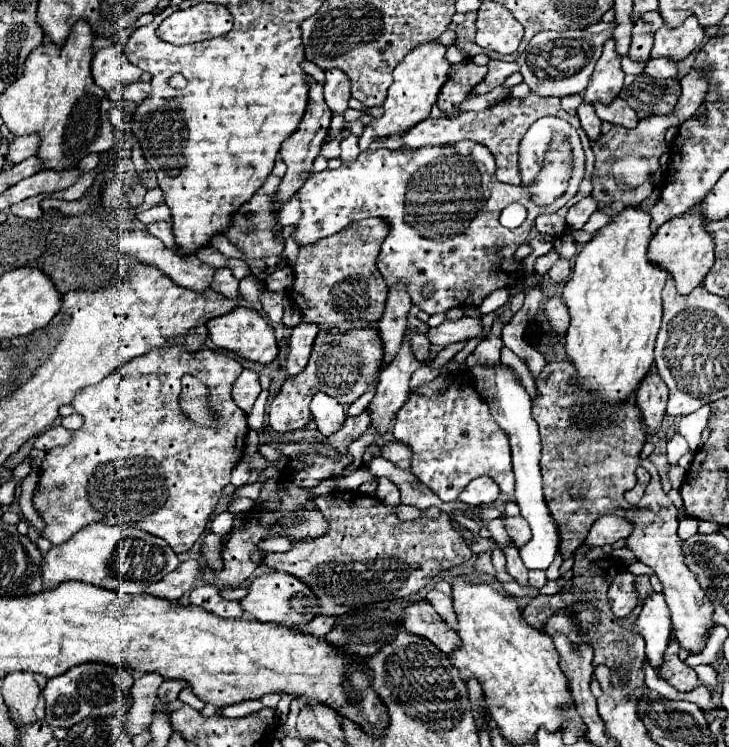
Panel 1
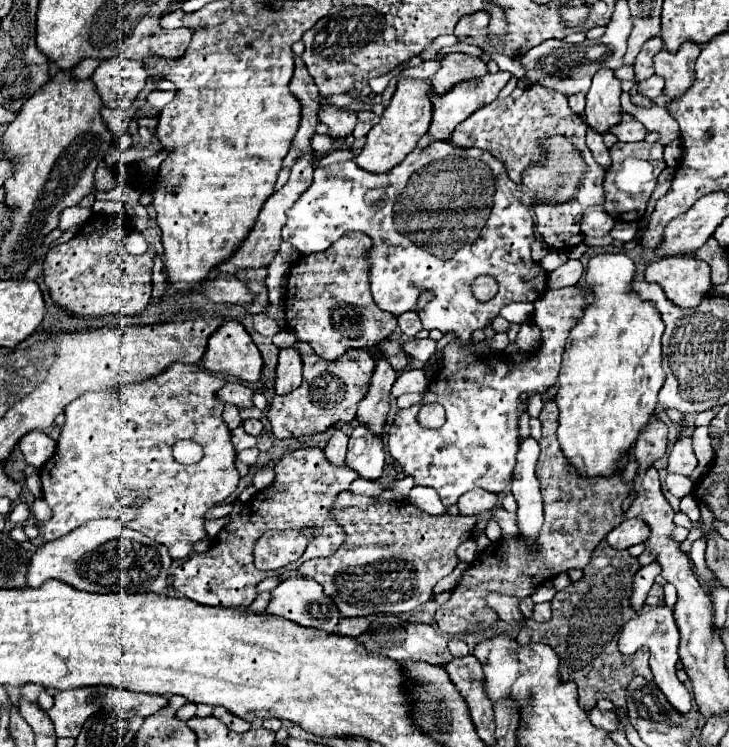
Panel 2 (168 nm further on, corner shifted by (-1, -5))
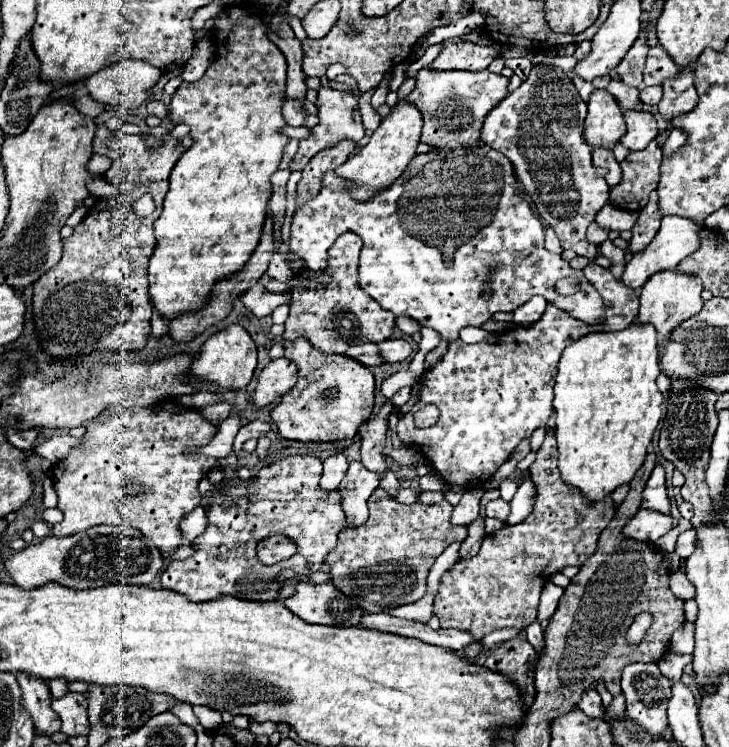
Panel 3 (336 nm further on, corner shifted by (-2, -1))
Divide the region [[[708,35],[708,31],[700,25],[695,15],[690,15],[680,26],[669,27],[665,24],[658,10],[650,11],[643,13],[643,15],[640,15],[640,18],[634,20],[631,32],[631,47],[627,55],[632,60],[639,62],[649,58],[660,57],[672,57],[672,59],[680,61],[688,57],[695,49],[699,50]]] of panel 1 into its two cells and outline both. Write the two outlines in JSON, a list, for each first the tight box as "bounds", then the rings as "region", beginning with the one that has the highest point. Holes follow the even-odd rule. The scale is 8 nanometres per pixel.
[{"bounds":[627,10,665,62],"region":[[[658,10],[643,13],[640,18],[635,19],[631,32],[631,47],[627,55],[639,62],[649,59],[654,34],[662,25],[665,25],[665,21]]]},{"bounds":[650,15,708,61],"region":[[[690,15],[682,25],[662,25],[654,34],[650,58],[672,57],[680,61],[703,46],[708,31],[700,25],[695,15]]]}]

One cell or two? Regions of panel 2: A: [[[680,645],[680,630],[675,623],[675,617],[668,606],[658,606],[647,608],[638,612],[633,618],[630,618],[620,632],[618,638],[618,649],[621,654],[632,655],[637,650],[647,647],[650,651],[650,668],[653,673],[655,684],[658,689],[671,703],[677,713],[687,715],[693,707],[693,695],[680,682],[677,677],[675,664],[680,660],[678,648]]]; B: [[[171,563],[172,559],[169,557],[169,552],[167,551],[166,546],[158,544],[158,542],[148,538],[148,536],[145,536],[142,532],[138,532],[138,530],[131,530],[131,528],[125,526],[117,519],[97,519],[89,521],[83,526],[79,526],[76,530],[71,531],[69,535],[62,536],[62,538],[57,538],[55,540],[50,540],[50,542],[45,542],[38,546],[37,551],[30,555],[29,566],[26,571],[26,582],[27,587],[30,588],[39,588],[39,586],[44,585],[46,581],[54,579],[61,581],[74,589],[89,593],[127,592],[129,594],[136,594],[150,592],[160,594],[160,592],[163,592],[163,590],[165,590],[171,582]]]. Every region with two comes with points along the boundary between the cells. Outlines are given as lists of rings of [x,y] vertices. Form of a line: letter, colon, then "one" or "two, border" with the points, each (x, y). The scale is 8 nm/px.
A: one
B: one

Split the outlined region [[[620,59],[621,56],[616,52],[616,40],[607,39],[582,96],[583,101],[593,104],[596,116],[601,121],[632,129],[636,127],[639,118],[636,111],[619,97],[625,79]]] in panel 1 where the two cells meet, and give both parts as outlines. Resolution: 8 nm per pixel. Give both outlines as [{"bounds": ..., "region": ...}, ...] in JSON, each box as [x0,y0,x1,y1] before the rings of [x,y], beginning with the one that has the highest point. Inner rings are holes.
[{"bounds":[582,39,625,105],"region":[[[607,39],[599,59],[596,60],[590,82],[582,95],[583,101],[591,104],[600,101],[604,105],[609,105],[619,96],[625,79],[620,59],[621,56],[616,52],[616,40]]]},{"bounds":[593,96,639,129],"region":[[[619,96],[614,98],[614,101],[609,105],[595,101],[593,107],[596,116],[603,122],[609,121],[609,123],[612,123],[612,126],[620,125],[626,129],[632,129],[636,127],[639,121],[636,111],[633,111],[633,109],[628,106],[628,103]]]}]

